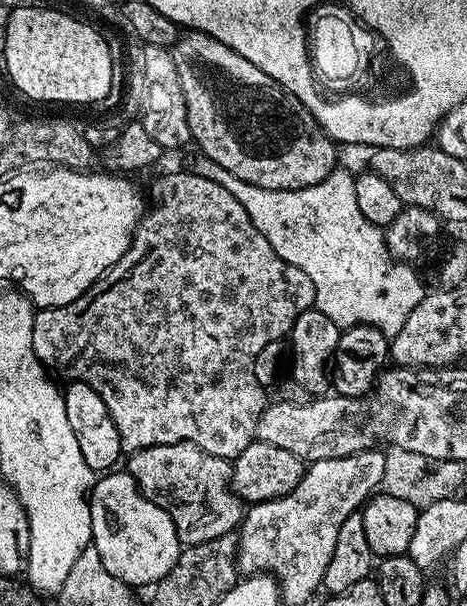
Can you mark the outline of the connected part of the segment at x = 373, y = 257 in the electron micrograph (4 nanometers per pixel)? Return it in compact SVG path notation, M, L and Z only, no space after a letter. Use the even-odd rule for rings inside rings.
M194 153L192 173L199 176L207 176L207 180L215 180L215 184L223 184L239 204L243 204L243 212L251 216L251 224L259 228L259 232L287 260L287 264L295 264L307 276L311 276L311 284L315 288L313 306L340 326L342 330L352 326L374 326L379 328L386 336L392 336L407 324L407 316L423 300L427 293L427 287L421 283L421 278L412 269L408 262L402 262L389 253L385 243L385 231L380 226L371 224L359 212L359 204L355 200L355 174L354 171L338 168L319 184L299 188L298 190L272 190L271 188L259 188L255 184L247 184L247 180L239 180L239 176L231 176L215 160L206 158L204 154Z

